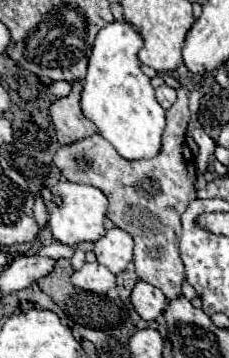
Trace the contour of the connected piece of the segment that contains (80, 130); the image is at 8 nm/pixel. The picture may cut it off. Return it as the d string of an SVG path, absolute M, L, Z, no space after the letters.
M71 82L73 90L67 98L59 98L51 104L51 120L59 138L59 144L71 144L79 138L87 138L91 134L97 134L97 126L87 120L81 112L79 100L81 100L81 82Z

